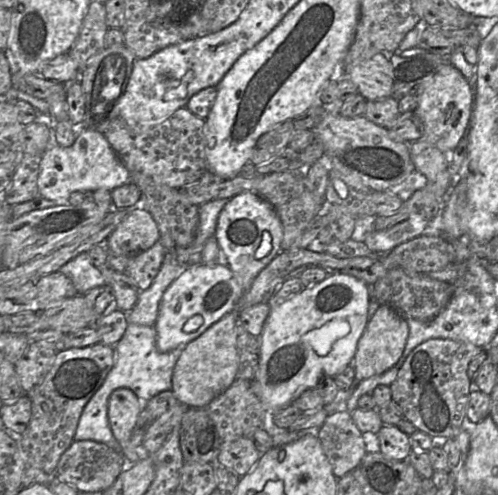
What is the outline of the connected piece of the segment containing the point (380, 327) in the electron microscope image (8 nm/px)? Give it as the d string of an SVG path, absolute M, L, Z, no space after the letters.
M387 304L380 305L374 315L368 320L365 330L358 341L353 360L353 368L355 371L355 381L353 385L357 385L364 379L383 374L392 368L402 356L408 334L409 329L406 319L391 306Z

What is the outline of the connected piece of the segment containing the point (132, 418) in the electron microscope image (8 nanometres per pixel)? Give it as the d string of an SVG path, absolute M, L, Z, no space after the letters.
M118 388L112 392L108 404L108 419L113 435L122 448L122 456L127 464L135 463L142 452L131 445L131 435L136 428L144 401L129 388Z

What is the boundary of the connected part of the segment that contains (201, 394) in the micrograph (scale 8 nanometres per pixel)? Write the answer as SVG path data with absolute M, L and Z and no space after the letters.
M237 310L227 313L199 337L185 345L172 376L172 391L179 403L186 407L206 408L236 380L239 349L236 345L234 329L238 316Z

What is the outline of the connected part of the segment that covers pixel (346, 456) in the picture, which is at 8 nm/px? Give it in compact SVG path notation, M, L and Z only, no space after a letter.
M336 411L328 415L323 425L317 430L317 438L337 479L354 470L371 448L370 440L357 428L350 413L346 411Z

